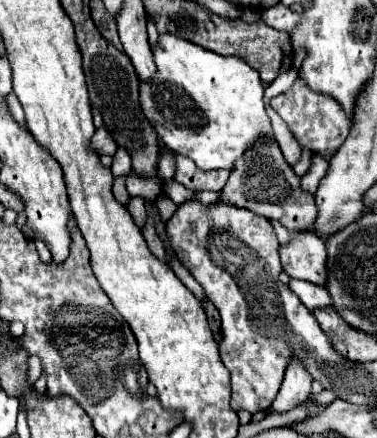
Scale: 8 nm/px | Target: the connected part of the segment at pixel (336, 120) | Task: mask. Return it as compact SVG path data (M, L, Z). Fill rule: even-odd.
M298 77L286 93L272 97L270 103L272 109L288 123L298 143L314 153L332 153L348 137L350 121L346 121L346 113L338 109L338 101L334 101L334 97L322 97L322 93L314 93L312 89L306 89L306 81L302 81L302 77Z

